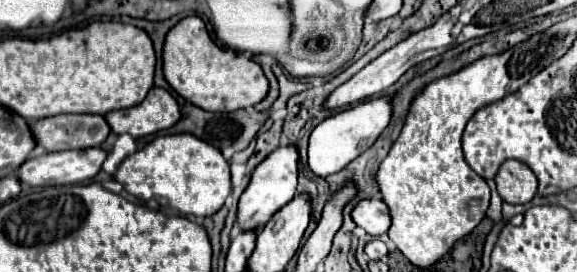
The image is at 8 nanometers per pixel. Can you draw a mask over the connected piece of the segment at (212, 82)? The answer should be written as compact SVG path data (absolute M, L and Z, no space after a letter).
M187 16L169 30L163 48L163 72L171 88L201 110L229 112L255 106L269 92L261 66L235 50L217 46L199 16Z

